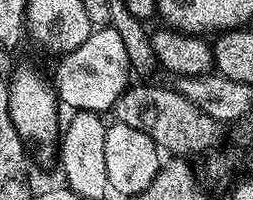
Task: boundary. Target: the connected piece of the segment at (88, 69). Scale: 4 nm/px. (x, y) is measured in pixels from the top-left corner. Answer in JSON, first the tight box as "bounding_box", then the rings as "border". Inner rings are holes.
{"bounding_box":[52,29,132,113],"border":[[[111,29],[91,30],[90,36],[74,51],[65,52],[54,67],[52,86],[59,104],[70,106],[74,111],[106,113],[125,93],[132,79],[132,72],[124,43],[119,33]]]}

